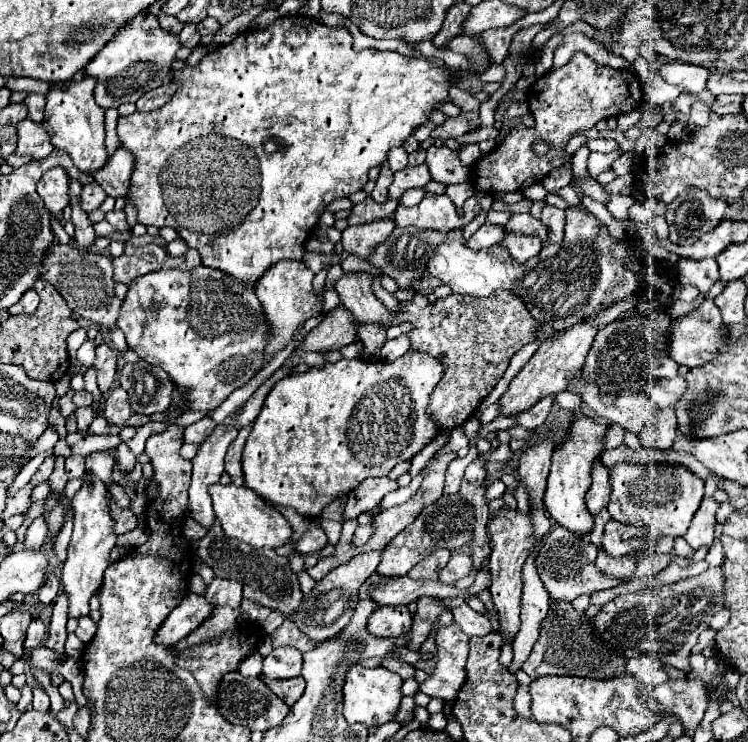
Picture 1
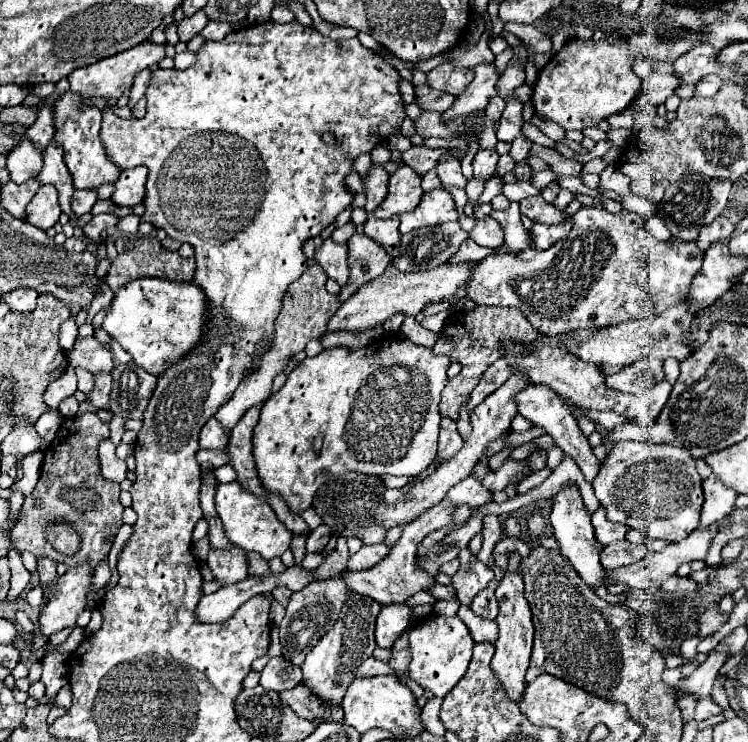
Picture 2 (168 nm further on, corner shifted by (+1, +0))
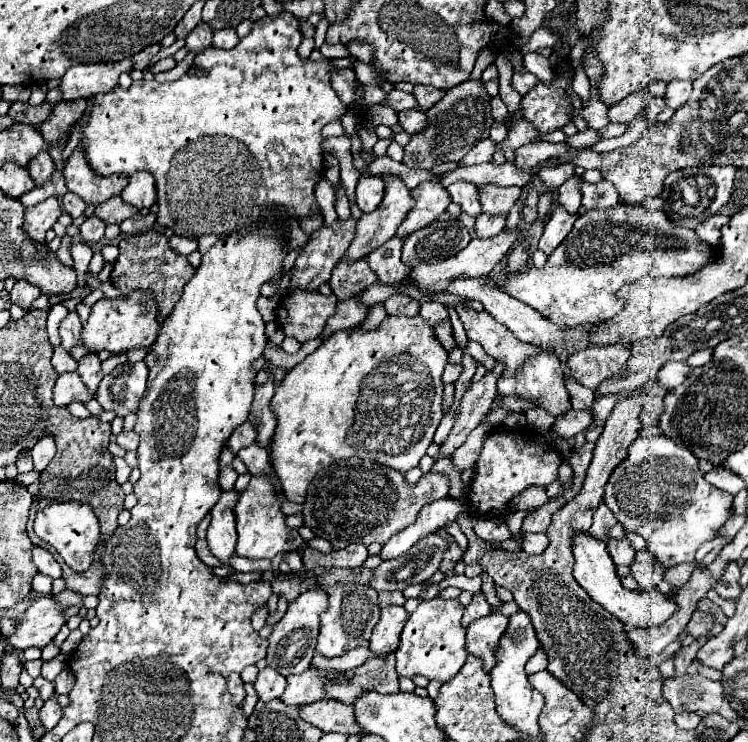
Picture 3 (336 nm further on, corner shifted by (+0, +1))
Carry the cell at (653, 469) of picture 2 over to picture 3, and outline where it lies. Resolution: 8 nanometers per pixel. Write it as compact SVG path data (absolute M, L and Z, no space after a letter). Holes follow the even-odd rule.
M666 436L636 438L630 444L628 456L614 468L610 480L604 486L604 502L628 532L636 532L646 538L648 550L666 568L680 562L692 562L696 550L704 542L712 540L724 520L732 514L732 496L708 484L698 468L698 458L686 448L678 448L672 440L666 440Z

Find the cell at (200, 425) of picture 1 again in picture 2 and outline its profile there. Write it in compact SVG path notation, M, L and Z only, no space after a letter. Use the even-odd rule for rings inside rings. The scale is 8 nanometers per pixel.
M209 419L207 425L201 429L199 445L201 445L201 449L225 451L229 445L229 437L231 437L229 431L225 431L217 419Z

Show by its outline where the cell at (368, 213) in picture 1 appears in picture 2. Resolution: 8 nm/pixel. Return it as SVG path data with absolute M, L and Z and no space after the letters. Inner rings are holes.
M373 213L367 215L365 223L365 235L371 237L375 243L379 243L391 259L399 257L399 245L401 245L401 235L399 235L399 219L391 217L389 221L377 221Z

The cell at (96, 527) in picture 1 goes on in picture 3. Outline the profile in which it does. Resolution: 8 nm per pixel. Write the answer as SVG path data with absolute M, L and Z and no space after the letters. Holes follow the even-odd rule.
M40 596L34 604L16 620L16 634L12 634L8 644L16 650L30 646L44 648L66 624L66 608L54 596Z

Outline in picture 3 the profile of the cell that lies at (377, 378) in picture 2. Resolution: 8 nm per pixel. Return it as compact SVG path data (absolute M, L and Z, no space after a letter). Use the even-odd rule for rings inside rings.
M388 316L380 328L372 332L360 328L350 328L350 334L348 330L334 332L316 352L296 364L276 388L270 402L270 410L276 416L270 462L282 482L286 498L290 502L304 502L310 480L314 480L326 464L350 456L372 458L398 472L416 468L442 420L442 372L446 362L448 352L434 338L432 326L420 316Z

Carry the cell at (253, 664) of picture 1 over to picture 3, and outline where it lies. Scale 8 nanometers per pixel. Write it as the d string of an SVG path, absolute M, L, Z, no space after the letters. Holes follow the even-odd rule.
M246 684L246 686L244 686L244 690L246 692L246 698L241 706L244 716L248 719L254 711L255 705L258 701L258 696L256 696L256 692L254 692L254 686L252 686L252 684Z

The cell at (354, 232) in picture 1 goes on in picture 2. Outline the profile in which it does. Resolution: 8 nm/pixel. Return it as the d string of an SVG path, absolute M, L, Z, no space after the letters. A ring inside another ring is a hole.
M355 233L347 245L349 245L349 255L347 255L349 281L347 285L343 285L339 293L341 302L347 301L361 285L379 277L391 263L385 257L385 251L375 241L369 241L369 237L361 233Z

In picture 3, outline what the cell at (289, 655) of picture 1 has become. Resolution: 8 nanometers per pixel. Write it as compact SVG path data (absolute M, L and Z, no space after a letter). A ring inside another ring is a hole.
M266 666L264 670L258 672L254 688L256 688L260 700L268 702L272 698L280 698L282 696L282 692L286 688L286 678L282 674L274 672L270 666Z

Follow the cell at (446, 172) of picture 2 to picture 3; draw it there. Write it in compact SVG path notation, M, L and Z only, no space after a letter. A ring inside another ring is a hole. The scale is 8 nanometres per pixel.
M460 180L460 182L454 182L446 188L450 192L450 198L452 202L460 204L464 212L472 214L472 216L478 216L480 214L480 204L478 204L478 190L474 184L466 182L466 180Z

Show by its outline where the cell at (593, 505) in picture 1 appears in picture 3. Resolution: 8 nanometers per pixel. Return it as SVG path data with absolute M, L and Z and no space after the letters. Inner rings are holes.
M542 348L542 350L544 350L542 354L528 358L524 368L516 376L500 378L498 392L502 396L522 396L522 400L530 400L538 408L544 408L554 418L558 418L562 414L568 414L572 410L572 404L570 404L570 396L568 396L566 386L564 386L564 372L562 372L560 360L556 358L556 354L552 350L548 350L548 348Z

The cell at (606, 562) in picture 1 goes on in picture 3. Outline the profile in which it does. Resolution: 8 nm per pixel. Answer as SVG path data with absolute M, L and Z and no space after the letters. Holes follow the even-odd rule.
M610 538L606 544L608 544L608 554L612 556L616 566L630 566L634 562L636 550L632 548L632 544L626 538L624 540Z

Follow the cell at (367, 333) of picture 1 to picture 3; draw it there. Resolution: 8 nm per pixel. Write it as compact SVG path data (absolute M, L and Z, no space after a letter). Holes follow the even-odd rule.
M394 296L394 298L384 302L384 308L390 316L392 314L394 316L416 316L420 302L414 298L408 298L408 296Z

